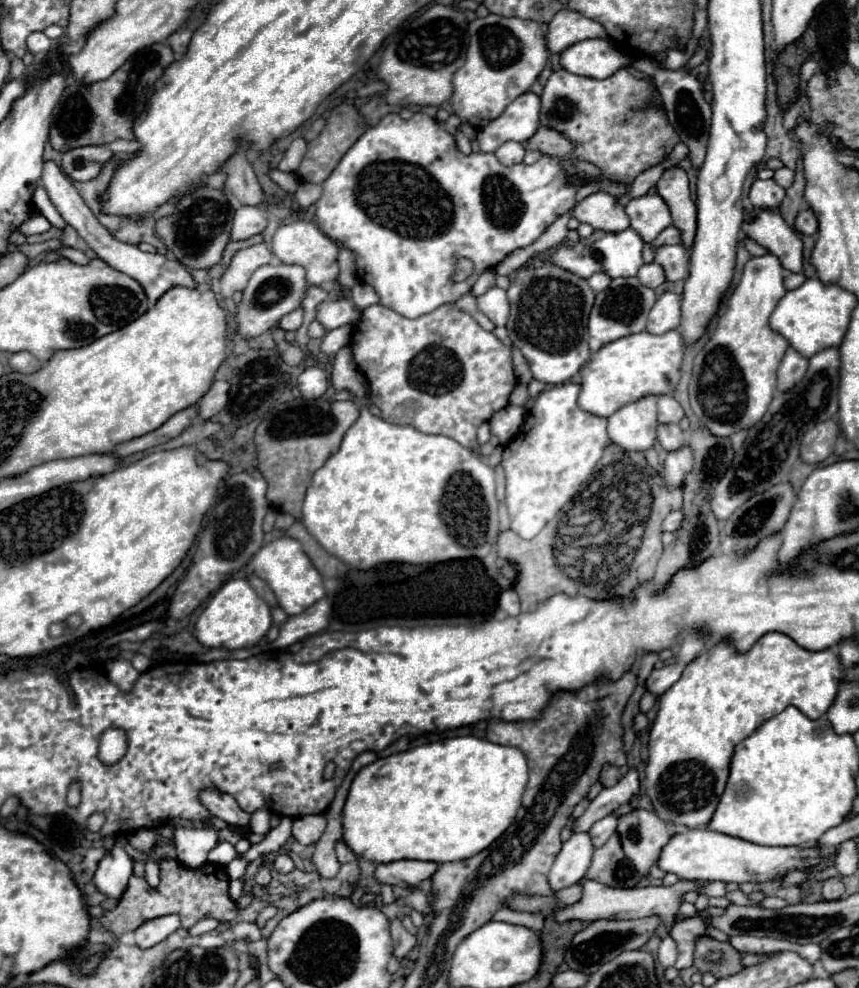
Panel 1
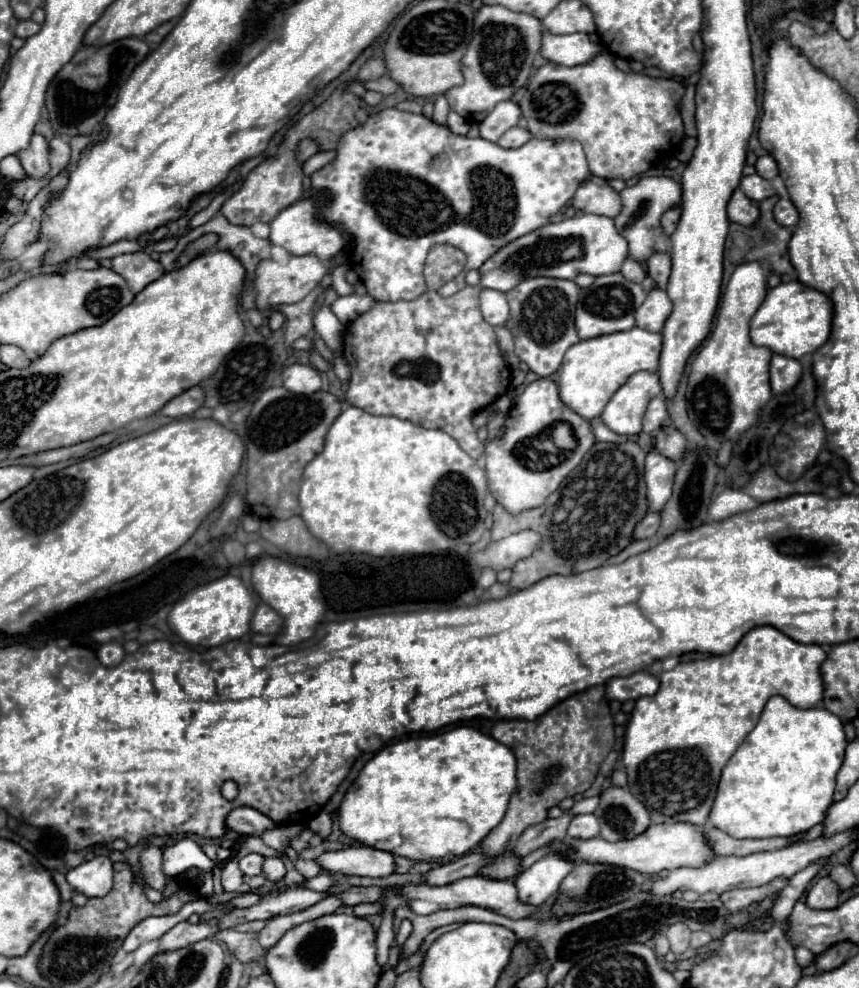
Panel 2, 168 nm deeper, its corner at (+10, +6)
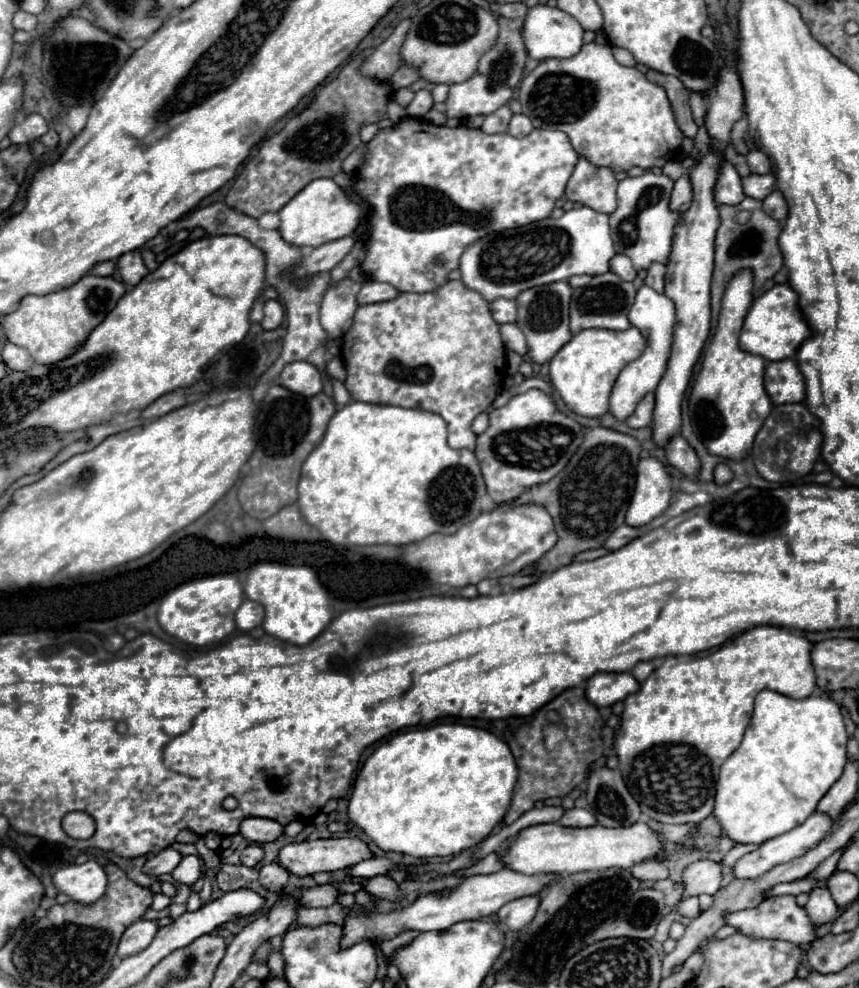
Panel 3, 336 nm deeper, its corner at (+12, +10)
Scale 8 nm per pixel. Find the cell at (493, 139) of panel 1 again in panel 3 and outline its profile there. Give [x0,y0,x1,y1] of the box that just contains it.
[481,106,511,134]

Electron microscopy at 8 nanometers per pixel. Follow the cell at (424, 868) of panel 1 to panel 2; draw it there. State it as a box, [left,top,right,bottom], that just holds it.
[319,846,397,878]

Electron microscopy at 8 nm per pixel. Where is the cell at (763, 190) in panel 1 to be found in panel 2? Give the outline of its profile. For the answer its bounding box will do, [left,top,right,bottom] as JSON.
[739,174,775,202]

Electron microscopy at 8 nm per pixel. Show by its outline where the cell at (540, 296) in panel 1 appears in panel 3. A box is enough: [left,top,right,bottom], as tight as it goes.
[515,282,571,364]

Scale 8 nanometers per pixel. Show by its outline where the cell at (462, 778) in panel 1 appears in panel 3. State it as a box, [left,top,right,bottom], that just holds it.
[349,724,519,858]

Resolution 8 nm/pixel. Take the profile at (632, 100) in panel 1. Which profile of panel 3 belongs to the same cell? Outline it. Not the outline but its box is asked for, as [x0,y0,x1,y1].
[519,42,683,172]

